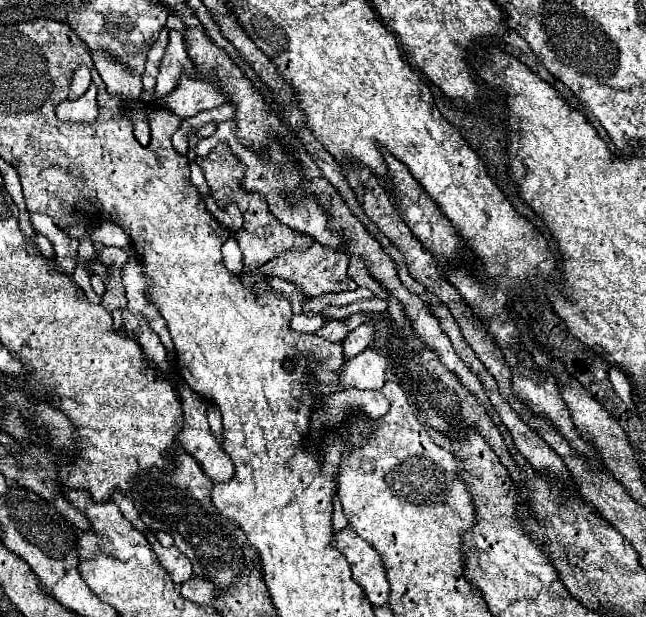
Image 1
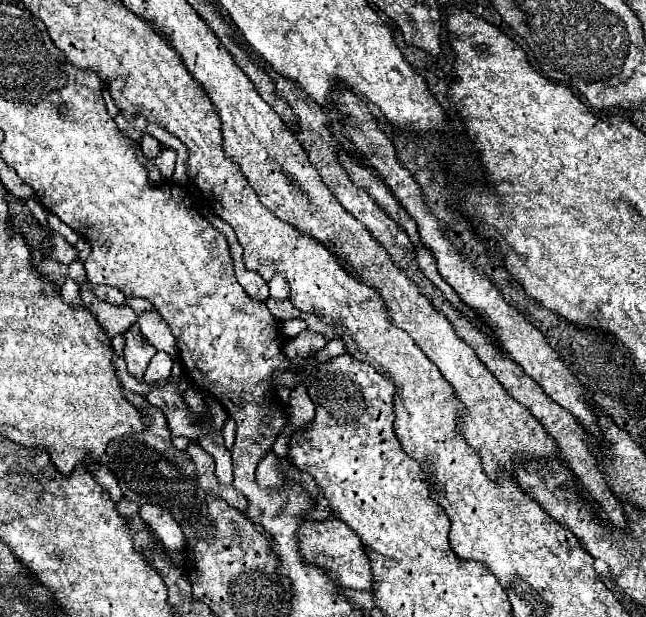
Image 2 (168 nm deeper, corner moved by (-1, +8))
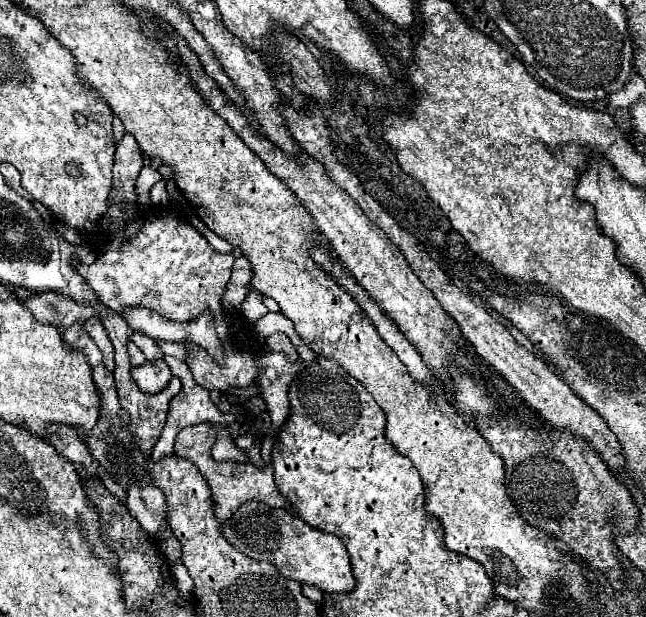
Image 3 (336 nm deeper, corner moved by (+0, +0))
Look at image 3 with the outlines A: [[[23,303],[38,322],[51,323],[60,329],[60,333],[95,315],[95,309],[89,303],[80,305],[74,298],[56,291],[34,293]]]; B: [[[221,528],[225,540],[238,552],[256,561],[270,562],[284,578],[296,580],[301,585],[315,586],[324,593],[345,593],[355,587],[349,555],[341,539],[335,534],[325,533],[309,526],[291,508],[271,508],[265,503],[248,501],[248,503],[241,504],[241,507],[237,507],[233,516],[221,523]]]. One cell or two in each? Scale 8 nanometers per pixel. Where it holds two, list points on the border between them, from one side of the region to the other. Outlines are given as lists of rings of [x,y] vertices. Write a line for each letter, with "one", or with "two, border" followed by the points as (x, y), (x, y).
A: one
B: one

